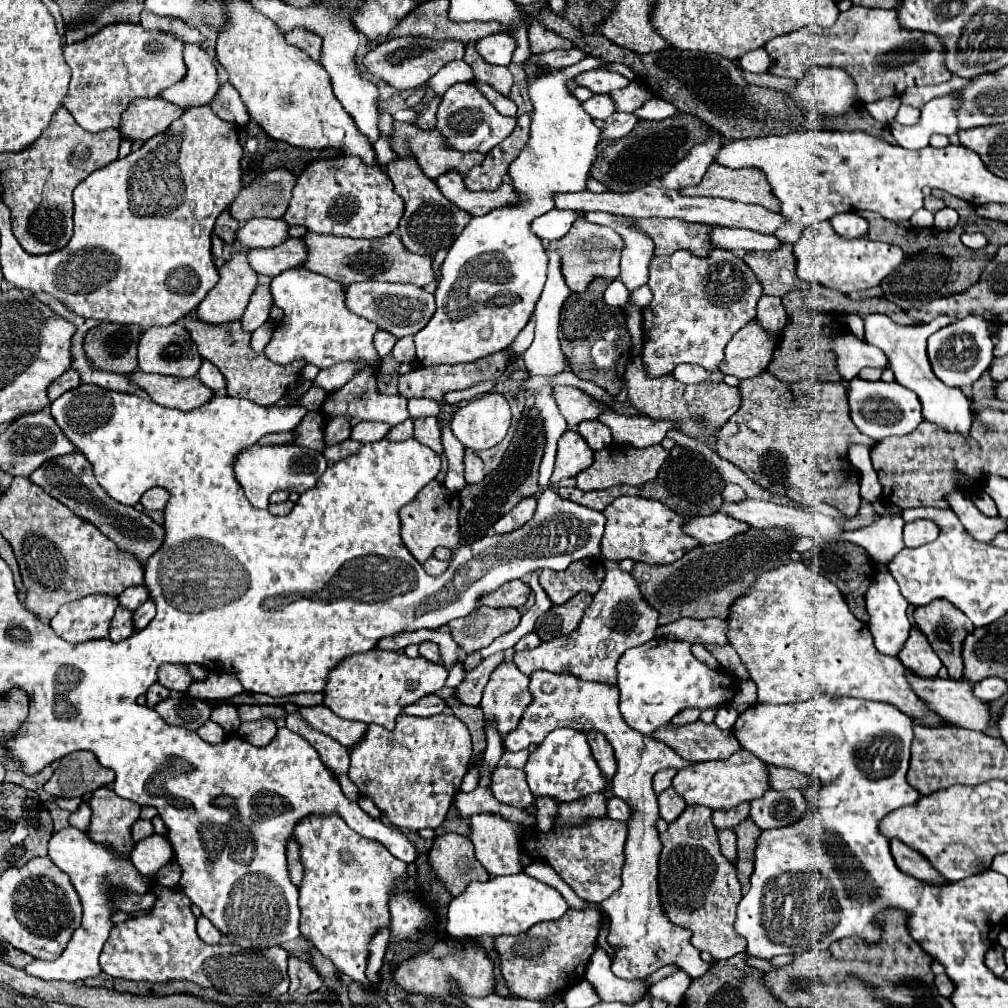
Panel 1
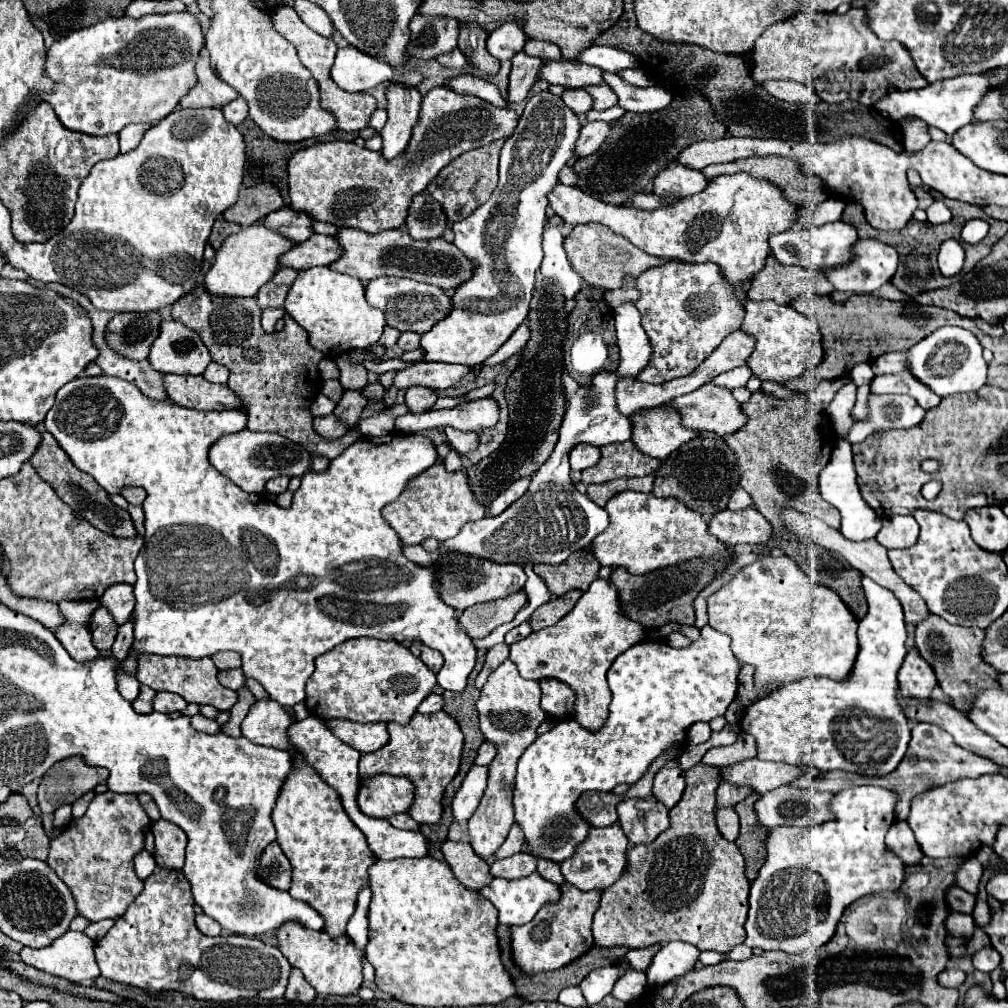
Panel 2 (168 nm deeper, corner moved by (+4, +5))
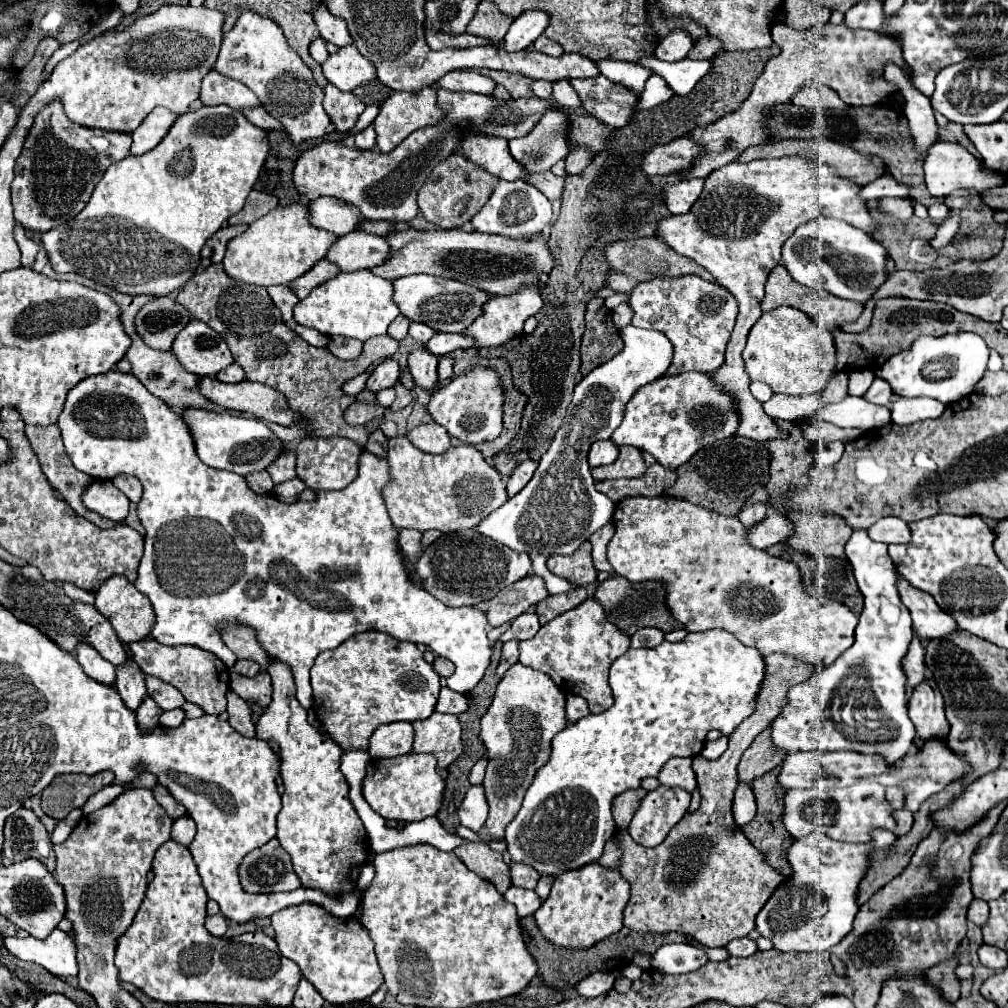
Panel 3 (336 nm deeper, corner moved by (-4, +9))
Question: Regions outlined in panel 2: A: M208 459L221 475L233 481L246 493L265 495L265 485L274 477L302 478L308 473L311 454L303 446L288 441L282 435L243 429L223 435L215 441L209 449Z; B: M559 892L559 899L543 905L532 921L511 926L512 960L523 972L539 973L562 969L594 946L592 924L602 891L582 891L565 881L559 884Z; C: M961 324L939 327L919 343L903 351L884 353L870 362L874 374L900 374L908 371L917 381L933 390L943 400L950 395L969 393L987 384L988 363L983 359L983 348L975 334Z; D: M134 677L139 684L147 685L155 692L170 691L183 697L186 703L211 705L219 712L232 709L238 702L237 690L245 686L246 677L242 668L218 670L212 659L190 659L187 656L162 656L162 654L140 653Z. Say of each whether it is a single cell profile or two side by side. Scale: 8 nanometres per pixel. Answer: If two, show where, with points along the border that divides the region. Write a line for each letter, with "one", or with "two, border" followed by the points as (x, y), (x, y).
A: one
B: one
C: one
D: two, border (218, 670), (217, 680), (235, 691)

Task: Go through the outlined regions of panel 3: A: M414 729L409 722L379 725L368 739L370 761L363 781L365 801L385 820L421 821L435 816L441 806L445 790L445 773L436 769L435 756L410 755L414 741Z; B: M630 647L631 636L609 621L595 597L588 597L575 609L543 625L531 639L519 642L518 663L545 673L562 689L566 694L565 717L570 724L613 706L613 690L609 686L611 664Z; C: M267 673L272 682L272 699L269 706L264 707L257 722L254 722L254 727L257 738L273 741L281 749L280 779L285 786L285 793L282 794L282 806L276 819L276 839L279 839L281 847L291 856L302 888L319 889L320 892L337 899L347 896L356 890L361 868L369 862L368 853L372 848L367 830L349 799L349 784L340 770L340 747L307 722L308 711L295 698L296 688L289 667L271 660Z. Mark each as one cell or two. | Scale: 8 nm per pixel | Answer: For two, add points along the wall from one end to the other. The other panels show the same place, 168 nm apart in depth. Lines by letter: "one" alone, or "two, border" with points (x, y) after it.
A: two, border (409, 754), (389, 757), (370, 758)
B: two, border (566, 694), (569, 692), (578, 694), (588, 704), (587, 707), (591, 713)
C: one

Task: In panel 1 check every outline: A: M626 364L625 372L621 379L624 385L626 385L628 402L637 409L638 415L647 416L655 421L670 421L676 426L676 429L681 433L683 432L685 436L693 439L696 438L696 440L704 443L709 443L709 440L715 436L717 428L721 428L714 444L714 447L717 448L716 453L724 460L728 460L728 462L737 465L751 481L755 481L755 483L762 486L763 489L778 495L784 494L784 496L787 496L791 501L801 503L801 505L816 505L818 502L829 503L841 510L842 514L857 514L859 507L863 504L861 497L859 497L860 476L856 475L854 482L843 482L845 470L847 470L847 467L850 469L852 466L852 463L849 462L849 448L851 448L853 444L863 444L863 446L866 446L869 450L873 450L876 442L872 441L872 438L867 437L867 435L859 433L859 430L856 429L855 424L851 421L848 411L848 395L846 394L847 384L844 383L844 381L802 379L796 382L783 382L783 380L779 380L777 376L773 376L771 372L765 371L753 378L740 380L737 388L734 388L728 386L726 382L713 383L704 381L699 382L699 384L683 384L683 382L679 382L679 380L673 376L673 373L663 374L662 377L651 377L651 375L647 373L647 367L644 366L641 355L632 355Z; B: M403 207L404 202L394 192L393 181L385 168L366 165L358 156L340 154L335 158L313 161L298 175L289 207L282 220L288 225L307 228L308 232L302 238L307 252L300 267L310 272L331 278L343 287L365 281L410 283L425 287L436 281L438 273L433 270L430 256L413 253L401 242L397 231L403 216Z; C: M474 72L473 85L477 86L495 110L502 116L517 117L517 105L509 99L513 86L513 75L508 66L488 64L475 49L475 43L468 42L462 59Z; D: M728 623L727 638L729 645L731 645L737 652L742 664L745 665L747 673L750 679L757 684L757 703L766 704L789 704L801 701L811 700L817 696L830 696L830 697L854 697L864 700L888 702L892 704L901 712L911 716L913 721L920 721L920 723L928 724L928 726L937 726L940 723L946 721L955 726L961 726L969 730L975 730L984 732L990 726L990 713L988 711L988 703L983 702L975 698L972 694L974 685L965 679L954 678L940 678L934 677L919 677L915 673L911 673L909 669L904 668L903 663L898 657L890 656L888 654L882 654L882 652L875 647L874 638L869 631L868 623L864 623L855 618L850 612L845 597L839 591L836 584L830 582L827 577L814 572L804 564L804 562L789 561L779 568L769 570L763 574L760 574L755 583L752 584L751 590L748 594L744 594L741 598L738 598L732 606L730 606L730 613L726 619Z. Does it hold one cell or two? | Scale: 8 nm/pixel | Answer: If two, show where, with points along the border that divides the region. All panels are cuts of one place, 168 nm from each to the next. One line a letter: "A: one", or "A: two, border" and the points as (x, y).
A: two, border (736, 388), (740, 403), (721, 427)
B: two, border (308, 232), (314, 231), (356, 238), (380, 237), (387, 233), (396, 232)
C: two, border (474, 81), (487, 83), (507, 97)
D: two, border (906, 669), (903, 674), (910, 685), (910, 689), (943, 721)

